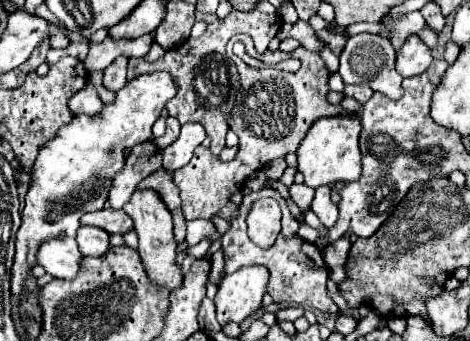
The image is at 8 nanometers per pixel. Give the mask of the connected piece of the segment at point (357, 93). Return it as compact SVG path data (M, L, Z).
M359 84L359 86L345 86L343 94L345 94L345 96L353 96L353 98L355 98L355 100L359 100L361 104L365 104L365 102L371 98L373 90L371 90L369 86L363 86L363 84Z

